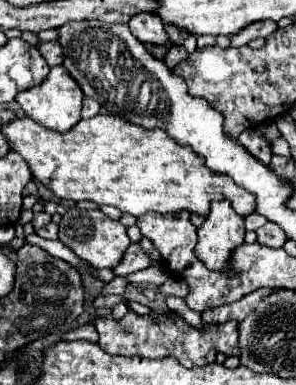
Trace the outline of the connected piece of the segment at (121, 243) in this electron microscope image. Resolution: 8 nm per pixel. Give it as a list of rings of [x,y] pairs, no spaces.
[[[70,208],[60,222],[60,242],[68,246],[80,260],[88,262],[94,268],[116,268],[130,246],[130,238],[126,234],[126,228],[104,216],[100,210],[82,210],[82,208]]]

